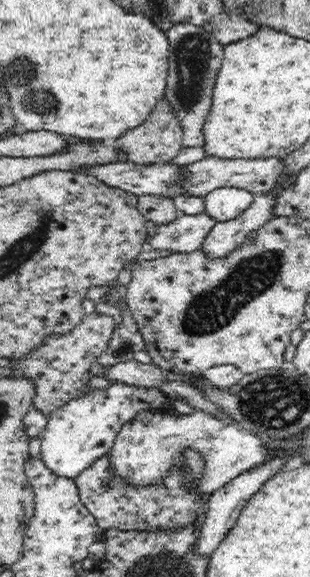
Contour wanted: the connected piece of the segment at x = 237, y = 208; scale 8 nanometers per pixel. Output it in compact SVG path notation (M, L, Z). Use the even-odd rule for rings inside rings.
M219 188L205 196L205 211L211 213L217 221L235 218L247 208L254 194L241 188Z

